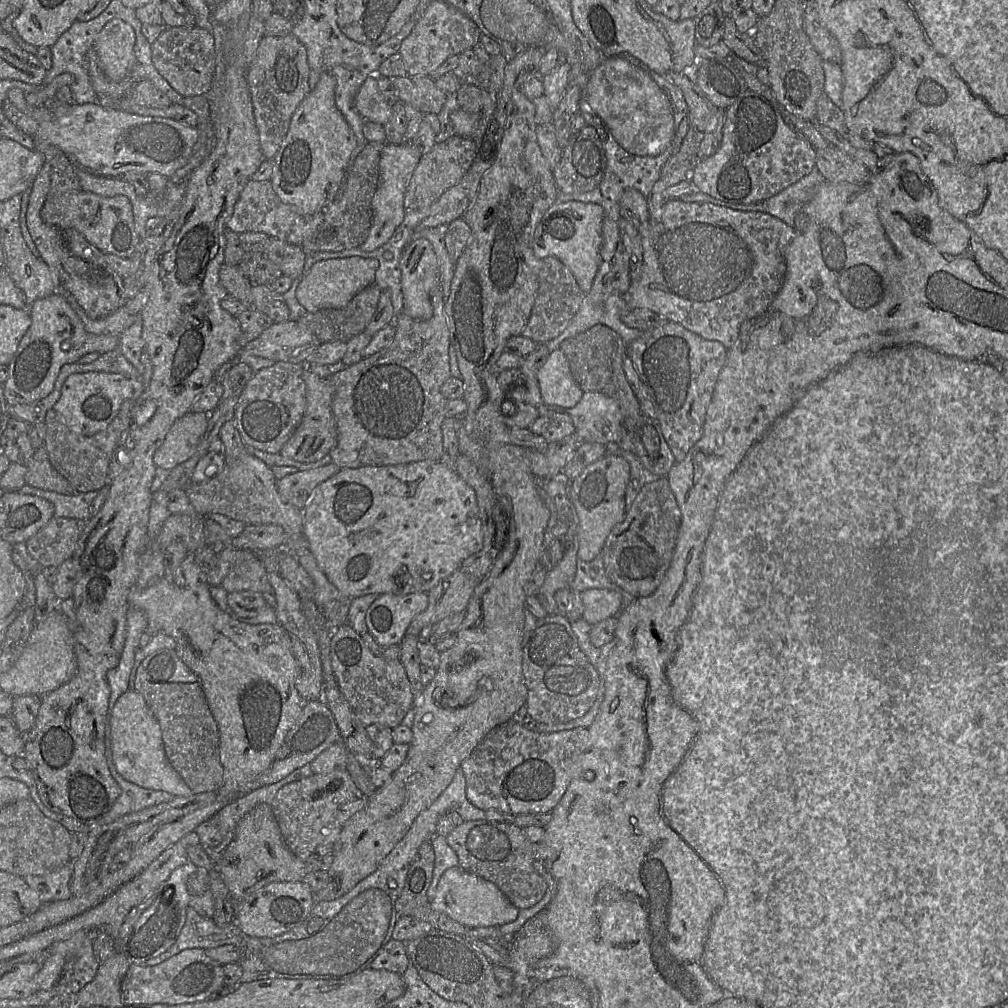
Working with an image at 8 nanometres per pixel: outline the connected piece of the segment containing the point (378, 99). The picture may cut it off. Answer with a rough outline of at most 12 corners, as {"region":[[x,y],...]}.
{"region":[[378,75],[361,85],[354,101],[365,121],[384,125],[392,102],[378,88]]}

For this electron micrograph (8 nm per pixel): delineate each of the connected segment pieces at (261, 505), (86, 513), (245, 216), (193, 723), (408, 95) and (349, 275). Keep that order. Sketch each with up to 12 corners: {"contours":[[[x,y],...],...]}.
{"contours":[[[250,450],[186,492],[197,515],[278,525],[308,549],[303,509]],[[25,484],[18,491],[54,506],[54,517],[89,520],[98,491],[60,494]],[[250,179],[227,228],[301,246],[322,212],[283,203],[271,180]],[[175,649],[148,655],[134,689],[194,794],[223,784],[219,730]],[[429,76],[389,78],[397,100],[439,114],[447,95]],[[377,259],[316,262],[296,298],[307,312],[343,308],[375,283]]]}

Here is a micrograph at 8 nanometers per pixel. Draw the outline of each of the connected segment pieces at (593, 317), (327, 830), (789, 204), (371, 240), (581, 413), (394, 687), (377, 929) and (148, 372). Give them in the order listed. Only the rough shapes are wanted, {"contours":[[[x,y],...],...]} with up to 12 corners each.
{"contours":[[[597,271],[591,290],[566,329],[545,342],[550,351],[596,324],[616,331],[625,346],[642,331],[627,326],[623,294],[606,289]],[[347,769],[284,785],[271,807],[306,861],[333,845],[342,805],[365,796]],[[808,175],[766,200],[727,203],[739,211],[767,213],[794,227],[796,214],[823,181]],[[412,142],[386,143],[372,222],[360,249],[389,241],[402,223],[404,196],[421,158]],[[583,391],[573,407],[543,403],[539,416],[568,414],[581,441],[615,446],[618,402]],[[348,623],[333,631],[340,691],[365,727],[401,725],[415,697],[402,662]],[[460,768],[376,871],[275,937],[189,906],[174,945],[234,945],[240,984],[345,979],[392,939],[419,847],[450,811],[485,819]],[[140,315],[120,334],[118,349],[137,369],[146,390],[152,361]]]}

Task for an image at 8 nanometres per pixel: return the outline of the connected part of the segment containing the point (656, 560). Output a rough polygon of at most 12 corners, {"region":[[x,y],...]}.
{"region":[[667,477],[645,484],[602,556],[609,579],[651,595],[681,511]]}

